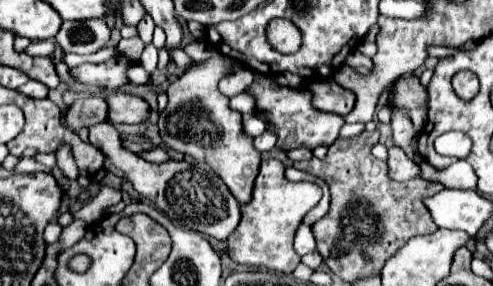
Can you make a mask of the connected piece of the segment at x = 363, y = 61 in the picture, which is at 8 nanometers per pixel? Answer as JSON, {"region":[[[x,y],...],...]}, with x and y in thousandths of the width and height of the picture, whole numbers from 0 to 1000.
{"region":[[[728,175],[712,182],[712,189],[700,203],[696,224],[700,224],[700,231],[712,231],[712,238],[720,238],[720,231],[744,231],[748,245],[757,245],[757,217],[753,217],[740,189],[732,189]]]}

